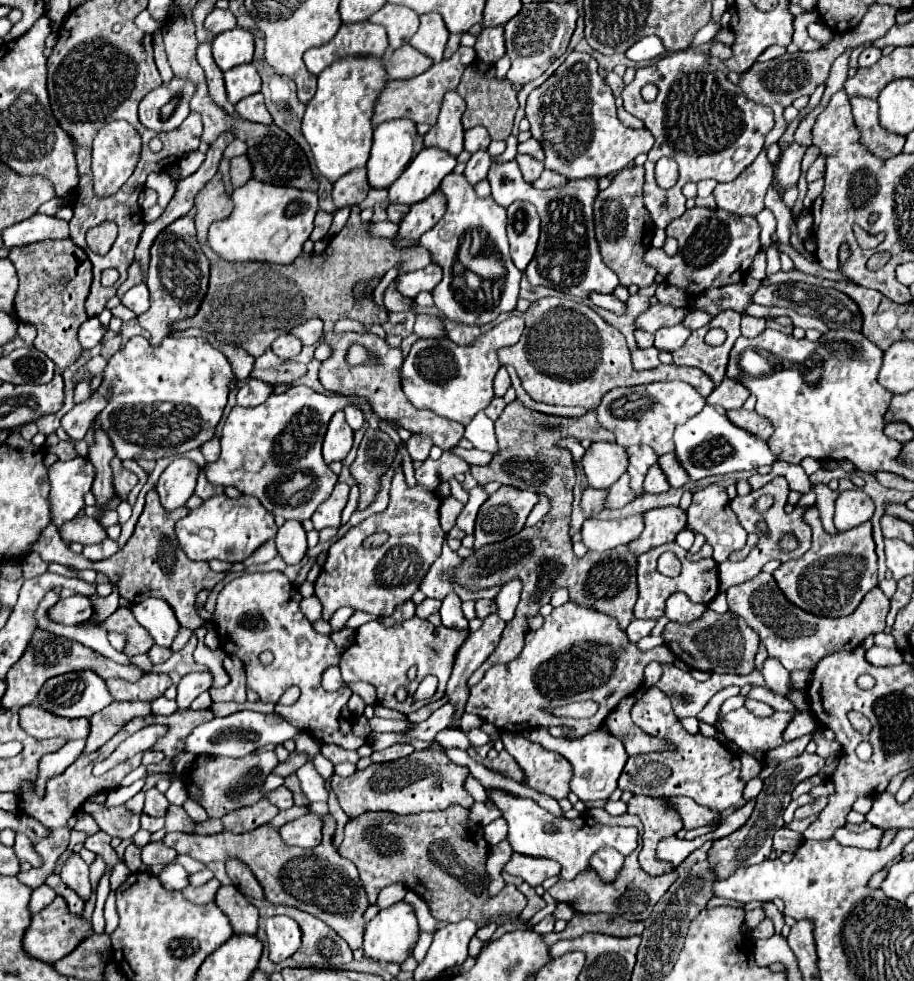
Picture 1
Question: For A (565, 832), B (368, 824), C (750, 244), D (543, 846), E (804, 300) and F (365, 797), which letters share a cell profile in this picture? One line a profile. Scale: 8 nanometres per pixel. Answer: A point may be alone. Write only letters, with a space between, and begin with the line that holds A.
A D
B
C
E
F

